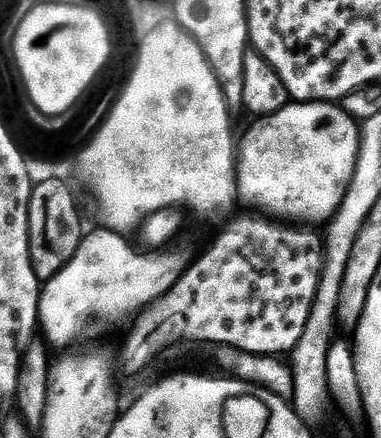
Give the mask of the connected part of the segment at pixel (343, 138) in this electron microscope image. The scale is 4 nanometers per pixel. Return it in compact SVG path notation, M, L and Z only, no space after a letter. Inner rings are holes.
M292 102L291 104L287 106L283 106L283 108L281 108L278 112L274 112L273 114L261 117L259 121L257 122L260 122L260 123L258 123L257 126L254 127L253 130L250 131L249 134L245 136L244 146L242 142L242 147L239 149L239 152L238 152L238 194L239 194L239 197L241 199L252 198L252 202L254 205L265 206L266 209L273 210L273 212L272 211L268 211L268 212L271 212L273 215L276 215L276 216L284 216L280 214L286 214L288 217L290 217L287 219L290 219L290 220L304 220L300 218L309 218L309 220L312 222L320 222L323 220L323 218L326 218L326 220L331 219L333 215L335 215L336 212L340 209L340 205L343 204L344 197L347 194L349 182L351 181L352 177L355 174L356 162L359 160L360 144L361 144L361 127L358 125L356 119L351 118L351 116L348 115L348 113L344 111L343 105L340 105L340 104L333 104L331 102Z

